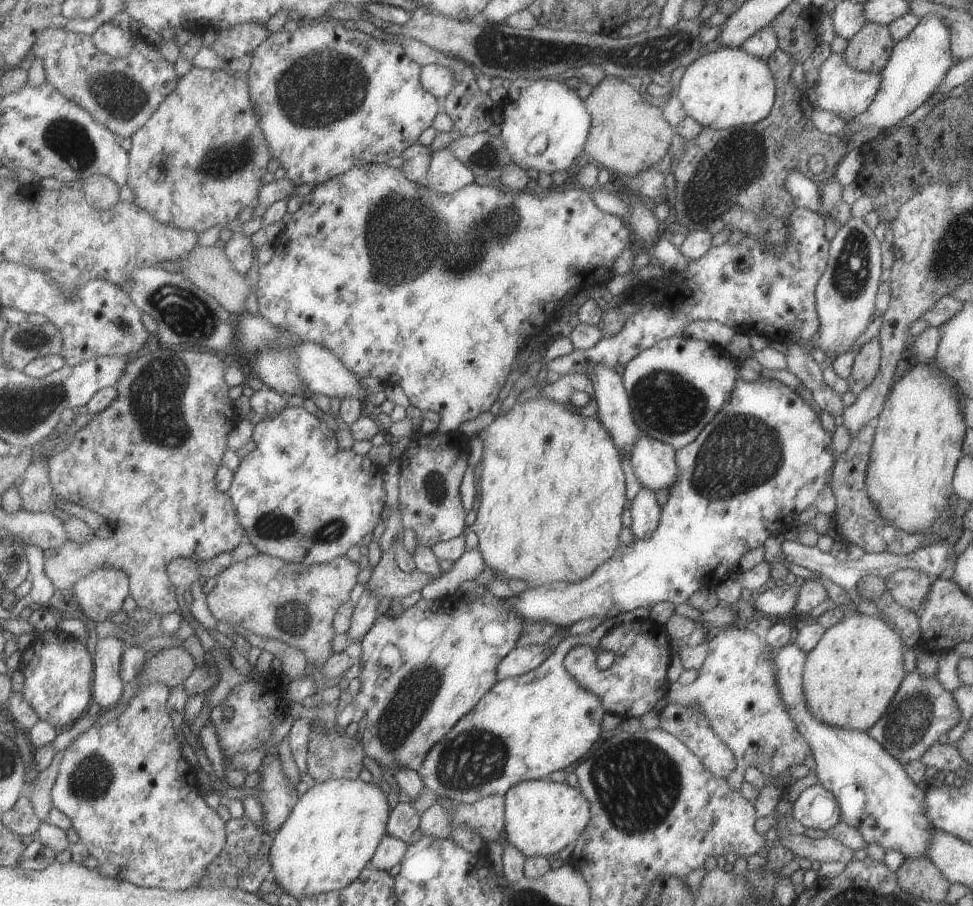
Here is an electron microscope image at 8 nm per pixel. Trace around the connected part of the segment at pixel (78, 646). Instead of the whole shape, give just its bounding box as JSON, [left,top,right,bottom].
[21,628,95,726]

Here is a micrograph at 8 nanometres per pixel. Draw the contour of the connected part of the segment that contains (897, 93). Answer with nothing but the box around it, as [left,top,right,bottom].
[843,15,951,140]

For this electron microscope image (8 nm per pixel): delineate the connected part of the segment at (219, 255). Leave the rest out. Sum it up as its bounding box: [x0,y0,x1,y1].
[172,246,253,317]

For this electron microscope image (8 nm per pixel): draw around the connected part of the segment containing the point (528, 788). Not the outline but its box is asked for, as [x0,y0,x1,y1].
[502,778,590,858]

